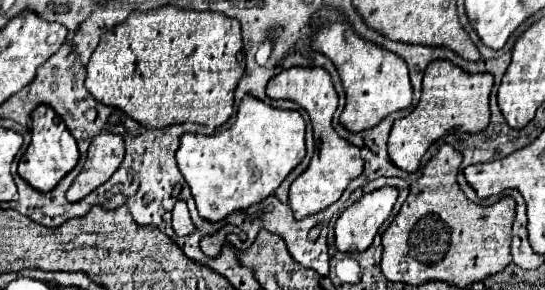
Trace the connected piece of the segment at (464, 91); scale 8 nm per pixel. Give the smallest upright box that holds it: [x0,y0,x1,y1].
[389,60,493,172]

